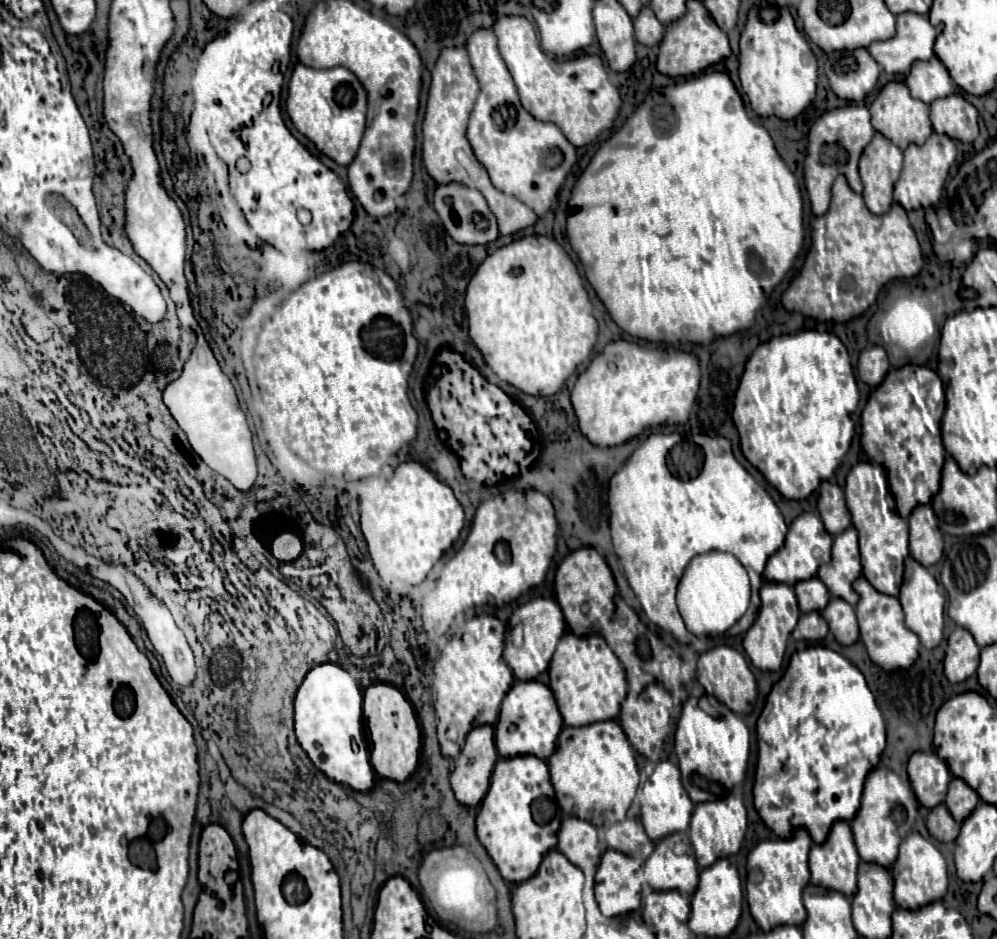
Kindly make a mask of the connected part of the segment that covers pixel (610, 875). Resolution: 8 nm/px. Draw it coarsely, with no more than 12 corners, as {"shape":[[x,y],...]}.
{"shape":[[608,849],[594,893],[602,915],[640,907],[642,865]]}

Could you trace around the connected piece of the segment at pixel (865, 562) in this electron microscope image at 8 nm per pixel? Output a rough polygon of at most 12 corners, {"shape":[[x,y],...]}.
{"shape":[[859,462],[846,505],[864,577],[898,597],[908,521],[882,466]]}

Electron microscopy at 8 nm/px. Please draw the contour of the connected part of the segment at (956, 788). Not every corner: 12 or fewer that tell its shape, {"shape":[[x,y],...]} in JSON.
{"shape":[[962,779],[950,781],[946,807],[962,823],[976,809],[978,793]]}

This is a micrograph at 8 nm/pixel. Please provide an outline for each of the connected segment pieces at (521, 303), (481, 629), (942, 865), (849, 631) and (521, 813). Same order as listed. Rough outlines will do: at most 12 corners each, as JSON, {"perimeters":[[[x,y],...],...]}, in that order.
{"perimeters":[[[552,237],[488,255],[470,337],[500,379],[556,395],[598,335]],[[460,627],[434,667],[444,757],[496,725],[514,673],[506,627]],[[920,833],[900,843],[894,901],[918,911],[946,895],[946,861]],[[832,597],[822,611],[840,645],[858,641],[856,613]],[[498,759],[476,835],[504,881],[558,843],[532,803],[554,799],[546,761]]]}

